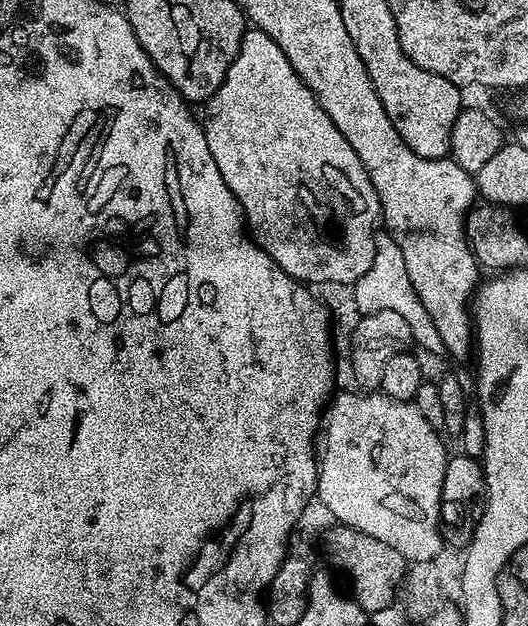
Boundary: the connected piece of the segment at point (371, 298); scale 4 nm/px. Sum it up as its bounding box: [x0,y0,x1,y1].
[352,234,446,358]

